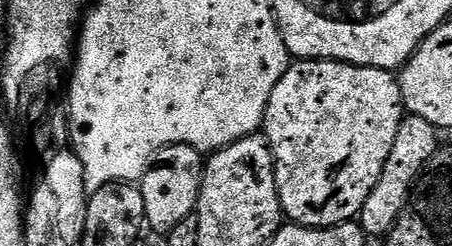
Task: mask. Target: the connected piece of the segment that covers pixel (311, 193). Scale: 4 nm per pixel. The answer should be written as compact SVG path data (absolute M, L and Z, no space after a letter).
M299 60L292 63L291 69L284 74L281 82L273 90L269 98L269 106L265 110L262 131L267 144L271 147L271 156L275 159L275 181L277 194L283 207L283 215L292 224L300 224L306 228L332 228L344 224L347 220L358 217L361 206L365 206L365 198L377 186L381 178L381 170L385 170L385 162L389 159L389 150L393 150L393 142L397 142L397 130L401 130L401 122L405 115L399 81L394 71L386 72L380 68L366 68L356 64L342 64L340 60Z

